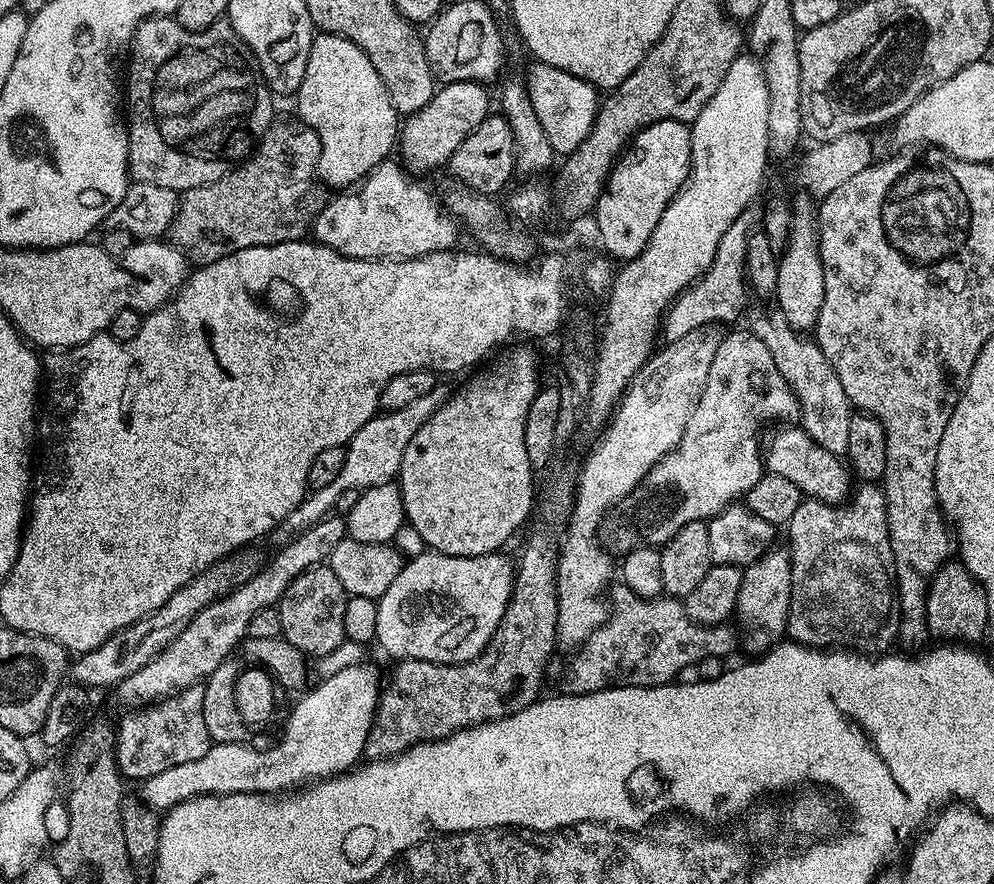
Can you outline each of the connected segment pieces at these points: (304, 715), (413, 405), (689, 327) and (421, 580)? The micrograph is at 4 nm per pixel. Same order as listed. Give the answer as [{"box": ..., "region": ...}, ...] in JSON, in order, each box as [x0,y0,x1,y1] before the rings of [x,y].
[{"box":[143,662,382,810],"region":[[[361,662],[354,666],[346,666],[338,674],[319,681],[313,692],[308,692],[296,704],[296,709],[288,716],[284,724],[284,737],[273,748],[259,752],[256,748],[248,748],[247,743],[218,744],[213,743],[202,754],[202,758],[194,762],[182,762],[182,766],[170,766],[170,770],[162,770],[162,774],[151,776],[143,781],[143,803],[152,810],[167,810],[195,796],[225,796],[231,792],[263,792],[265,794],[283,794],[297,786],[307,785],[327,777],[348,771],[364,756],[364,747],[368,741],[370,730],[376,723],[376,708],[380,704],[382,676],[372,664]]]},{"box":[287,386,449,530],"region":[[[437,386],[430,394],[410,402],[410,406],[402,410],[381,411],[373,416],[372,420],[366,422],[366,426],[362,426],[362,430],[358,430],[358,434],[354,434],[354,438],[348,441],[342,462],[342,474],[338,474],[338,478],[334,478],[330,486],[322,486],[322,490],[309,491],[304,501],[289,514],[287,527],[292,527],[292,530],[303,530],[311,524],[316,524],[335,509],[332,507],[343,498],[344,492],[355,493],[357,490],[373,488],[376,484],[389,483],[400,471],[402,454],[406,454],[410,438],[418,434],[420,427],[440,409],[449,395],[449,389]]]},{"box":[662,212,758,341],"region":[[[743,212],[734,222],[734,226],[730,226],[730,230],[722,234],[722,242],[707,272],[672,301],[662,317],[662,336],[665,341],[677,340],[696,328],[707,328],[720,322],[716,320],[732,320],[739,314],[740,307],[744,304],[744,290],[746,291],[744,271],[747,242],[752,232],[758,228],[758,216],[757,213],[755,216],[754,212]]]},{"box":[375,550,514,664],"region":[[[426,550],[422,554],[411,557],[405,563],[404,568],[398,574],[398,578],[394,578],[394,582],[390,582],[390,587],[386,589],[386,594],[382,594],[380,599],[376,601],[378,606],[378,630],[376,631],[375,643],[381,644],[390,655],[393,661],[401,660],[425,660],[426,662],[438,662],[439,664],[461,664],[467,660],[473,660],[478,654],[482,654],[482,650],[490,642],[490,638],[496,633],[496,627],[502,622],[502,618],[508,609],[508,601],[512,598],[512,590],[514,587],[514,564],[504,557],[504,554],[493,554],[490,556],[451,556],[450,554],[442,554]]]}]

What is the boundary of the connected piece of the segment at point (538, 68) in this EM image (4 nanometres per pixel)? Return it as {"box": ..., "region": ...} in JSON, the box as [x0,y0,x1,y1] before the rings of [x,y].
{"box":[526,62,598,153],"region":[[[539,62],[533,65],[532,73],[526,77],[528,97],[534,106],[534,114],[538,114],[538,122],[542,122],[542,130],[546,130],[546,138],[553,153],[578,150],[586,134],[592,132],[592,124],[596,120],[598,89],[585,80],[576,79],[566,70],[558,70],[554,66]]]}

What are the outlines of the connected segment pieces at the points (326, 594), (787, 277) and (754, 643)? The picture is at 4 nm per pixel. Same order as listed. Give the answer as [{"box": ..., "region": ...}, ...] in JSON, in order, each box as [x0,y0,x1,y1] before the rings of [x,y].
[{"box":[278,566,348,658],"region":[[[321,566],[298,574],[278,605],[283,639],[308,658],[319,658],[338,650],[338,646],[345,641],[344,620],[348,597],[332,568]]]},{"box":[774,207,825,331],"region":[[[806,207],[796,208],[793,213],[790,238],[781,252],[777,270],[777,288],[774,295],[777,309],[796,331],[811,331],[821,312],[825,297],[825,274],[820,256],[819,232],[816,228],[817,215]]]},{"box":[735,547,792,654],"region":[[[773,547],[764,553],[764,557],[755,560],[754,563],[747,565],[743,569],[744,577],[742,578],[742,586],[738,590],[738,598],[736,599],[735,619],[740,619],[740,626],[744,630],[742,632],[742,648],[748,654],[763,654],[768,651],[774,644],[779,644],[785,639],[786,629],[788,627],[788,611],[790,610],[790,590],[792,589],[792,553],[787,547]]]}]

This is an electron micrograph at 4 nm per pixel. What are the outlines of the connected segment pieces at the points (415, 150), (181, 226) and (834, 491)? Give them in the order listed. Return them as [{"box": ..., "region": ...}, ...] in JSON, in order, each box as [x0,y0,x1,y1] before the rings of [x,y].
[{"box":[398,80,490,173],"region":[[[453,80],[445,83],[443,86],[437,87],[436,93],[430,98],[430,102],[426,102],[426,106],[422,106],[422,110],[411,113],[405,119],[408,121],[405,124],[403,121],[399,125],[398,153],[400,152],[401,156],[399,159],[409,173],[432,172],[435,168],[443,169],[447,165],[454,154],[454,150],[458,150],[458,146],[462,146],[464,139],[490,114],[488,92],[483,87],[486,88],[483,83],[476,80]]]},{"box":[170,128,322,266],"region":[[[284,128],[277,136],[269,135],[258,150],[223,176],[179,197],[170,240],[189,261],[203,266],[231,252],[309,235],[322,207],[322,200],[308,196],[312,190],[308,175],[313,175],[320,160],[320,137],[314,128],[301,129]]]},{"box":[767,426,854,504],"region":[[[792,426],[781,427],[784,429],[769,444],[767,441],[767,471],[774,476],[790,478],[790,482],[794,482],[794,486],[798,486],[798,490],[805,497],[821,500],[827,504],[845,503],[846,497],[854,488],[853,477],[850,475],[845,461],[839,456],[830,454],[830,450],[822,450],[822,446],[818,446],[818,442],[814,442],[814,438],[810,438],[810,434],[806,434],[803,428],[788,427]]]}]

